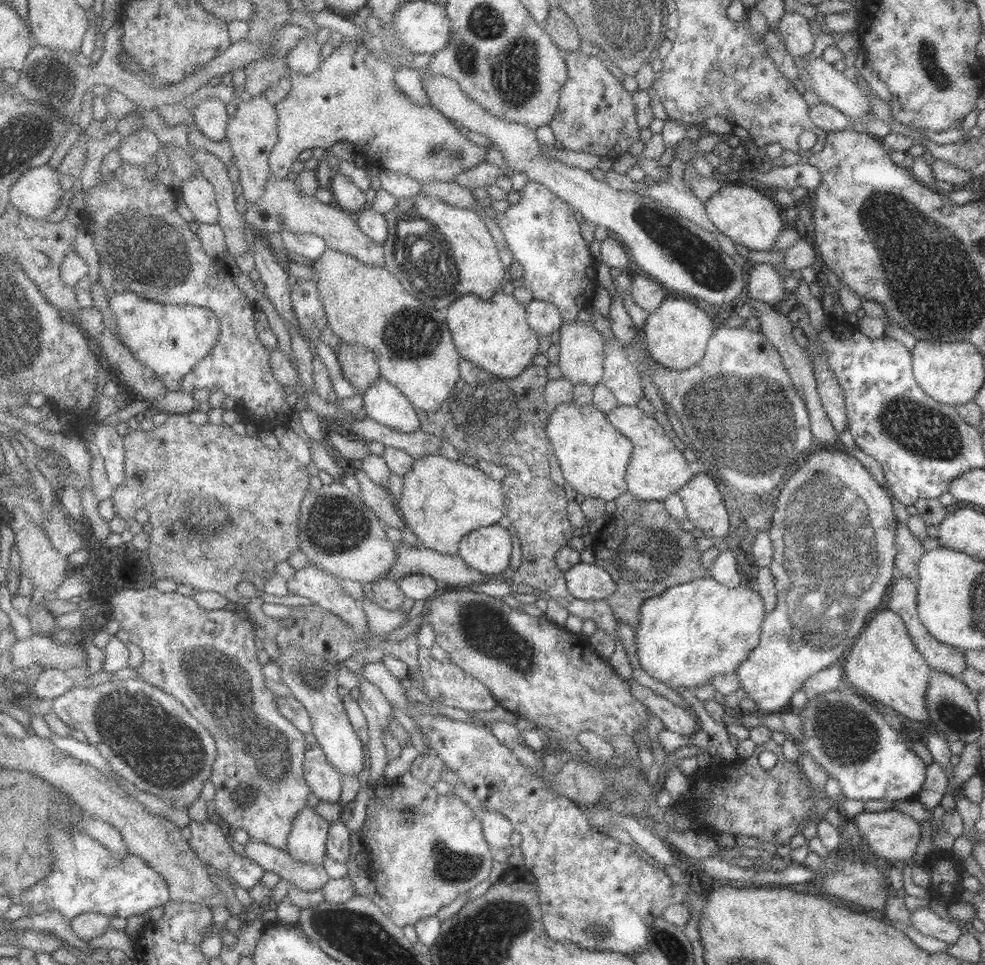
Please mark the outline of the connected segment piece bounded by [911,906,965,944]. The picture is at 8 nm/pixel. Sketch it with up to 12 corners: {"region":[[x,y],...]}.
{"region":[[929,906],[911,912],[911,926],[920,935],[956,944],[965,932]]}

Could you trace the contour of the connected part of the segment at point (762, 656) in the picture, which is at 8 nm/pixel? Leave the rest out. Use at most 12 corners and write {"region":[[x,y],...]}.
{"region":[[843,447],[788,478],[806,564],[736,672],[761,714],[838,662],[894,583],[894,498]]}

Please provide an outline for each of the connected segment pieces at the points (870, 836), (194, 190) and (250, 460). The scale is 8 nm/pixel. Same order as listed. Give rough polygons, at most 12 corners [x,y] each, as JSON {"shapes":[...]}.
{"shapes":[[[889,808],[852,818],[877,860],[912,862],[920,822]],[[203,173],[182,183],[197,221],[220,223],[215,184]],[[172,413],[126,435],[156,579],[236,606],[301,550],[312,474]]]}

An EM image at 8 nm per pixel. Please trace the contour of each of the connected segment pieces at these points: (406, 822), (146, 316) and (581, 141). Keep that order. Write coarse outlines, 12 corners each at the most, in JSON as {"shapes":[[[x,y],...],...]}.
{"shapes":[[[404,774],[368,804],[370,875],[407,927],[486,882],[468,795]],[[111,297],[121,338],[171,391],[221,340],[217,312]],[[568,52],[551,124],[564,149],[622,156],[641,140],[630,92]]]}

